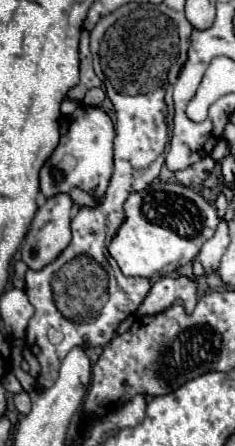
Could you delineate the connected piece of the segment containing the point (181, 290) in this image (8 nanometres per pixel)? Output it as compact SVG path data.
M161 277L151 285L151 291L139 305L137 315L157 315L171 307L175 299L183 299L187 313L191 313L197 303L197 281L193 277Z

